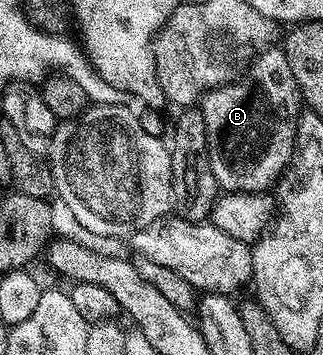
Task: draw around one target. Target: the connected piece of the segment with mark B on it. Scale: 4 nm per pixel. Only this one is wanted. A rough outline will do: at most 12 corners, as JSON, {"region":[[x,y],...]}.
{"region":[[284,49],[199,99],[222,191],[268,191],[303,103]]}

